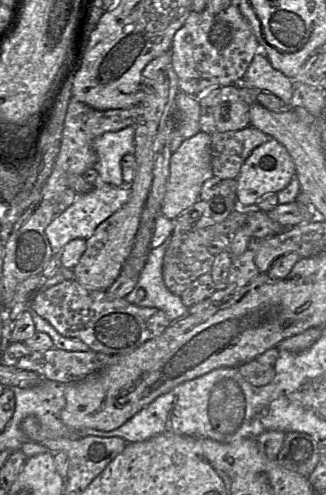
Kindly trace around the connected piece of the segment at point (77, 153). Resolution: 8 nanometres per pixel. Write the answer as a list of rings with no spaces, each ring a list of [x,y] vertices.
[[[71,98],[64,120],[59,153],[55,159],[52,171],[41,188],[41,201],[55,201],[61,193],[68,189],[69,174],[82,175],[93,168],[97,162],[97,154],[93,141],[106,132],[119,131],[128,126],[134,126],[137,118],[137,107],[127,109],[97,110],[87,104]]]

